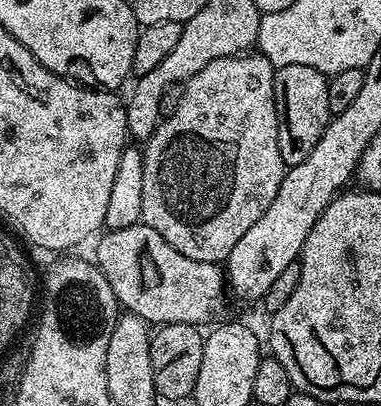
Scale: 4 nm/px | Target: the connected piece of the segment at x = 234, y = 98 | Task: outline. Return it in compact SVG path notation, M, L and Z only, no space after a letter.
M245 53L222 57L218 61L210 61L194 77L183 84L182 101L178 101L178 109L174 113L163 116L154 133L143 144L144 160L142 161L142 213L141 220L154 233L162 236L162 241L174 245L182 257L190 257L194 261L210 261L223 264L227 260L230 249L238 245L238 240L250 230L250 225L270 209L270 201L278 194L278 185L282 185L282 177L286 170L282 161L282 153L278 153L278 113L276 112L276 98L274 97L274 81L276 68L264 55L259 53Z

